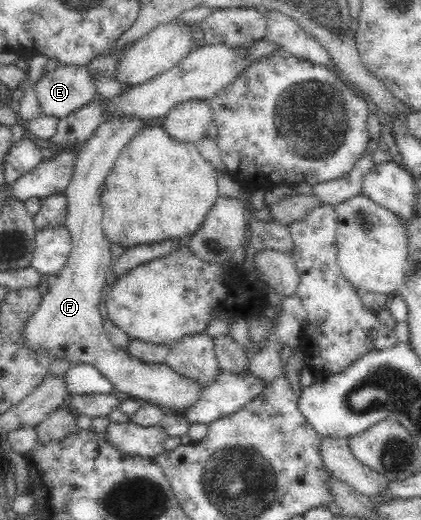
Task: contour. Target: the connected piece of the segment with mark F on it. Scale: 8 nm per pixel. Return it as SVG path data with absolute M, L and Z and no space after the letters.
M108 118L100 122L93 137L90 137L82 150L77 154L75 161L75 170L68 187L63 191L68 203L68 215L65 226L69 229L71 235L71 252L64 266L64 269L56 275L49 276L48 282L50 288L41 297L36 311L27 319L21 331L24 346L34 352L42 352L48 358L64 359L71 364L88 363L96 367L108 381L112 382L113 389L120 393L128 393L132 397L150 403L152 405L170 407L175 410L184 410L196 403L200 392L204 389L193 379L188 379L179 373L176 373L165 363L160 365L150 365L136 359L128 354L127 349L116 348L112 344L108 334L104 331L104 317L100 314L99 302L103 299L103 288L105 287L106 275L108 275L110 262L113 260L110 252L110 240L104 235L101 222L103 219L103 210L101 209L101 191L104 187L106 176L116 158L122 152L122 149L134 139L136 133L142 129L142 120L136 118Z

